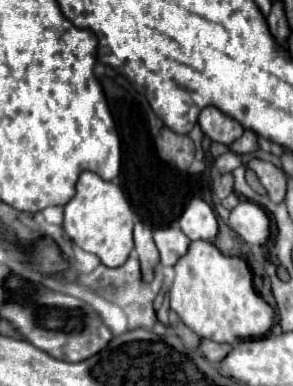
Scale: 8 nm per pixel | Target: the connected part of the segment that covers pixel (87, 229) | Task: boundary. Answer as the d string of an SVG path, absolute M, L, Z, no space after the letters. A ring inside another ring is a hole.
M82 172L76 182L74 198L64 206L64 234L82 250L92 252L108 268L122 266L134 248L132 228L134 212L124 196L124 192L114 184L102 180L94 172Z

